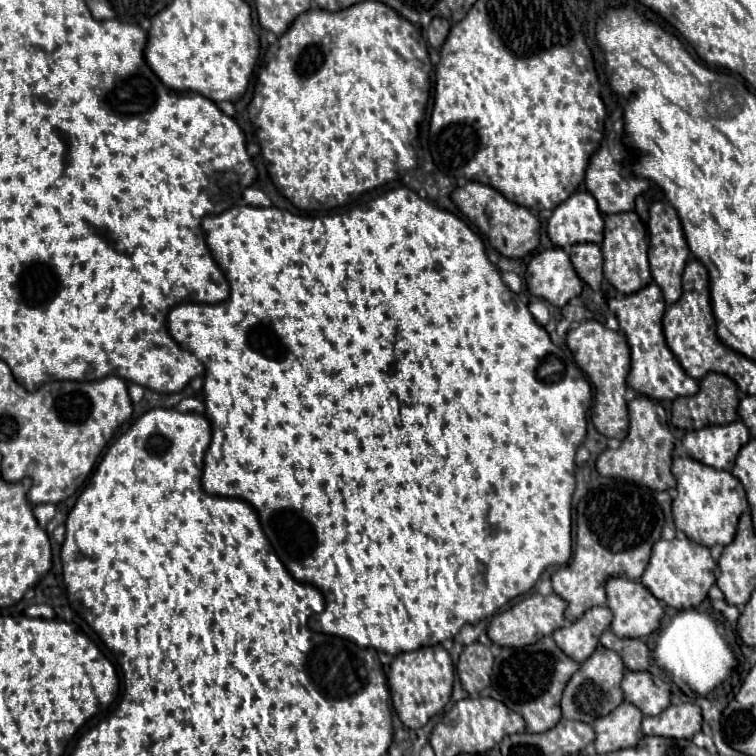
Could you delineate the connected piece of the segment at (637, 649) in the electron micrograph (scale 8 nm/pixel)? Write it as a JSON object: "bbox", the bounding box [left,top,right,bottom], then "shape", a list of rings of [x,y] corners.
{"bbox":[600,631,650,671],"shape":[[[604,631],[600,643],[606,649],[620,653],[626,669],[630,671],[648,671],[650,667],[650,651],[642,639],[620,639],[612,631]]]}

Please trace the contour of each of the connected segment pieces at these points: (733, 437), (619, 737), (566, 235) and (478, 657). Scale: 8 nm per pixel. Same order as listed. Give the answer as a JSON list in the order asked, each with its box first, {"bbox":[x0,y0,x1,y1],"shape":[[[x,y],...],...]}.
[{"bbox":[682,421,750,471],"shape":[[[742,421],[728,425],[708,425],[689,431],[682,439],[688,455],[714,469],[732,471],[738,451],[750,441],[748,427]]]},{"bbox":[594,701,642,753],"shape":[[[624,701],[606,717],[598,717],[594,723],[596,753],[612,753],[618,749],[628,749],[638,745],[638,731],[642,723],[642,713],[632,703]]]},{"bbox":[548,191,604,247],"shape":[[[582,191],[560,203],[548,221],[548,235],[558,247],[570,247],[574,243],[600,245],[604,239],[604,217],[596,199]]]},{"bbox":[456,641,494,697],"shape":[[[478,641],[464,647],[456,671],[464,691],[468,691],[470,697],[476,697],[482,689],[490,685],[492,663],[494,663],[494,657],[490,653],[490,647]]]}]

